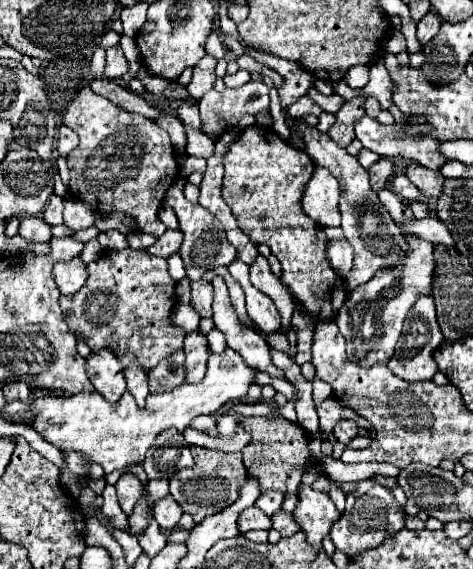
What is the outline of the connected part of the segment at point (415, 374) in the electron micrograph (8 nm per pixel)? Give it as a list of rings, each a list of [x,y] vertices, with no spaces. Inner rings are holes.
[[[422,296],[418,298],[418,302],[412,306],[412,310],[408,312],[406,320],[404,320],[404,330],[402,336],[396,344],[394,356],[388,362],[388,368],[398,376],[404,378],[406,382],[426,382],[432,380],[432,376],[438,372],[438,366],[434,362],[434,350],[442,344],[442,334],[440,334],[440,326],[436,320],[436,308],[434,308],[434,300],[430,296]]]

